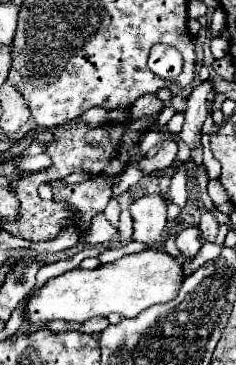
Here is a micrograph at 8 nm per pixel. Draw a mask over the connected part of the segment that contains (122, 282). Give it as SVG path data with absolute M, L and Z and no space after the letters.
M145 248L143 252L127 254L95 270L69 270L51 278L45 286L31 294L25 304L25 320L31 326L45 326L53 320L85 322L93 316L105 318L111 312L117 312L121 318L135 318L153 304L169 302L179 290L181 280L183 270L173 256L161 248Z

